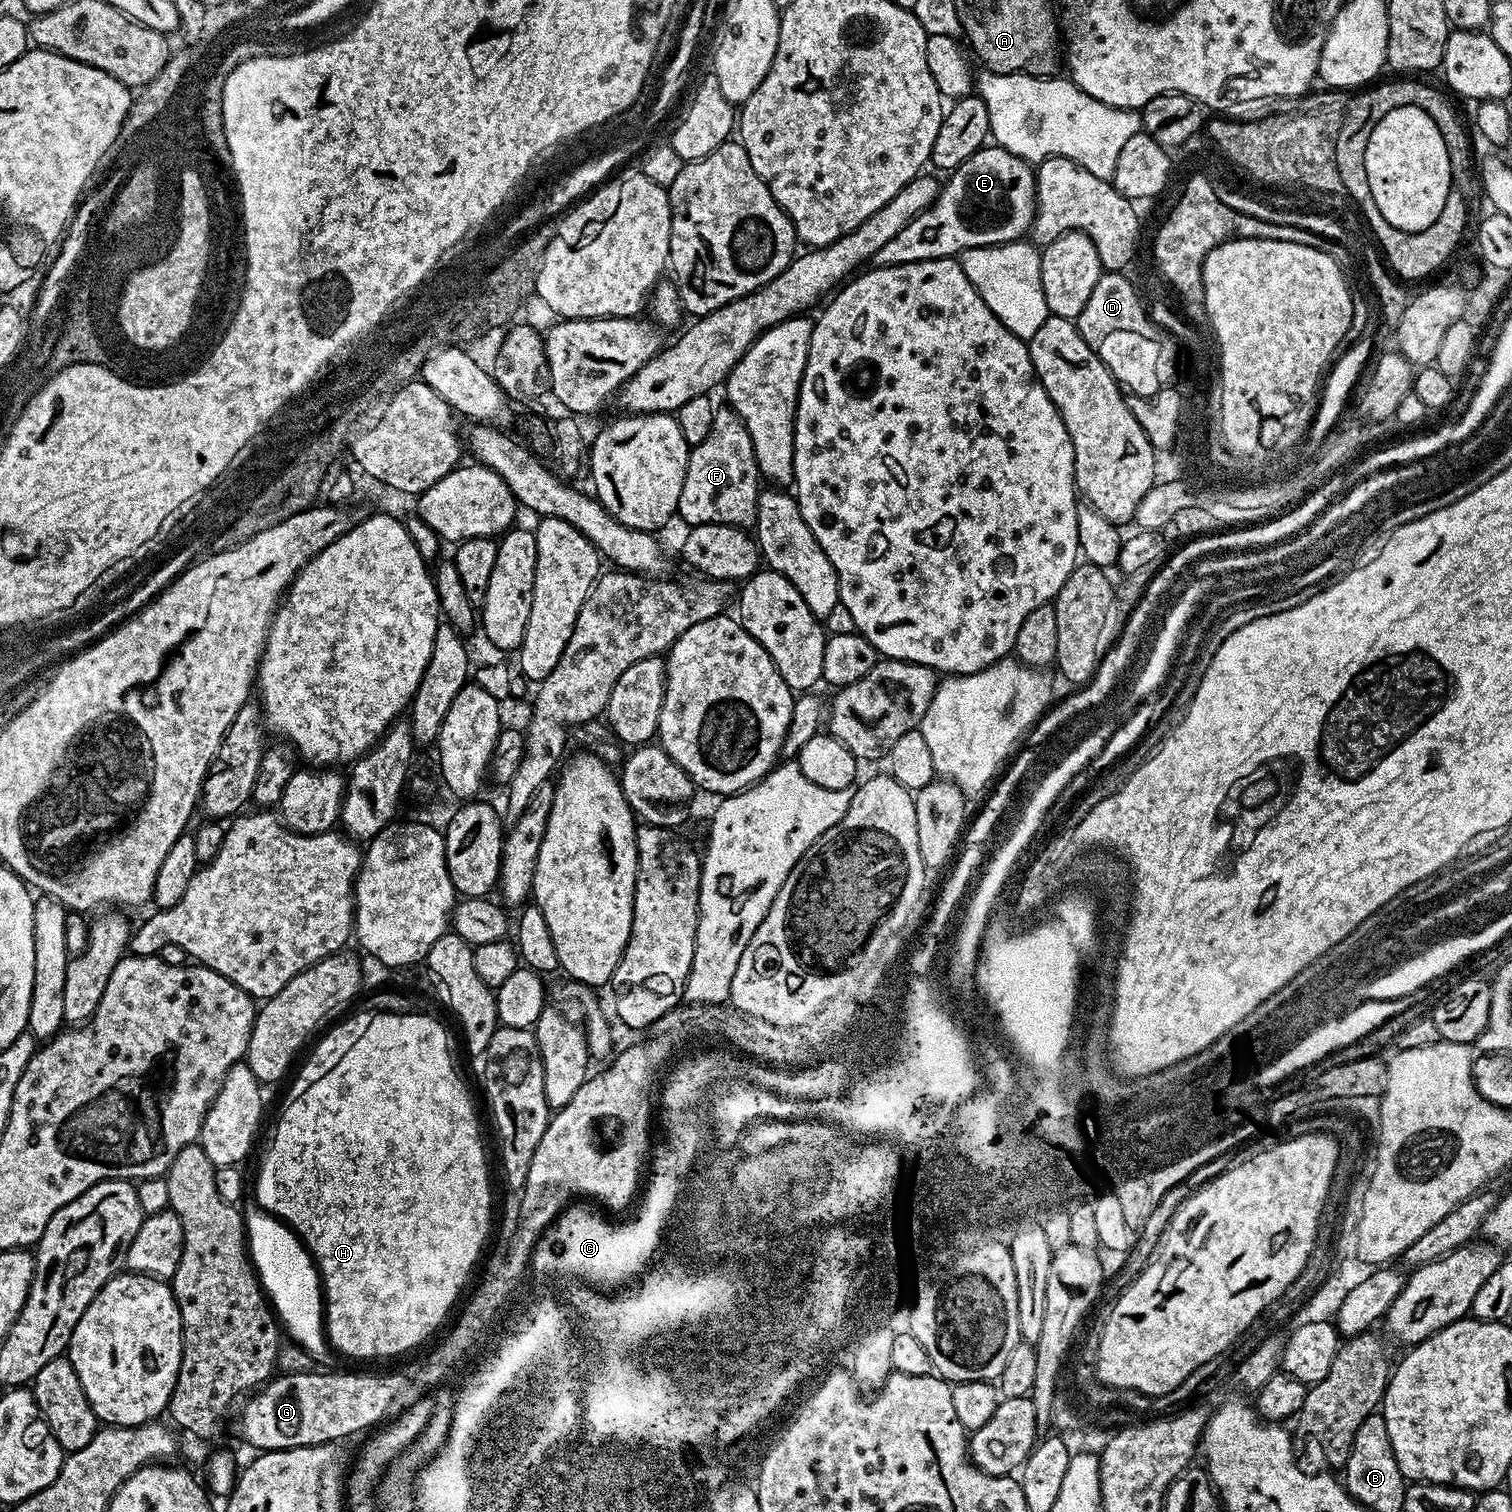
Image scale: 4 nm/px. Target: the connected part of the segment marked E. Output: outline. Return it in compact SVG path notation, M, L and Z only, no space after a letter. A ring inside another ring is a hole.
M990 144L959 167L951 171L950 180L943 183L939 198L922 214L915 216L907 224L906 230L882 246L872 261L875 267L909 264L916 261L951 259L961 255L964 250L972 248L996 247L1000 244L1015 243L1025 237L1032 227L1036 216L1036 174L1033 165L997 144Z

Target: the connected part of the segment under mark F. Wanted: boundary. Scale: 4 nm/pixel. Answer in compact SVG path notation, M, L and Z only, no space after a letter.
M727 406L717 407L714 414L714 426L710 426L710 434L706 434L706 438L700 444L691 445L688 454L688 465L686 466L686 474L682 482L682 494L680 495L680 507L678 509L679 519L685 520L685 525L691 526L694 524L729 524L735 528L742 528L745 530L751 529L756 523L756 503L762 491L762 477L760 475L760 467L756 465L756 455L754 454L754 446L750 442L750 434L746 430L746 426L738 418L738 414L733 412Z

